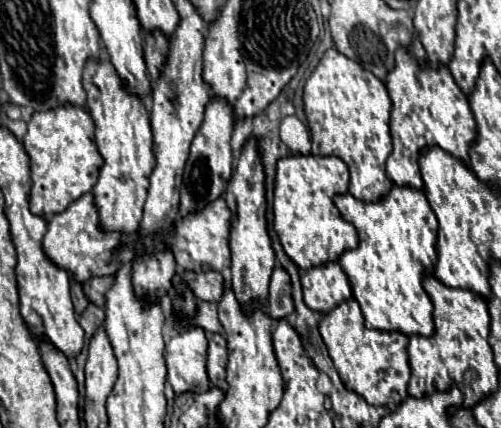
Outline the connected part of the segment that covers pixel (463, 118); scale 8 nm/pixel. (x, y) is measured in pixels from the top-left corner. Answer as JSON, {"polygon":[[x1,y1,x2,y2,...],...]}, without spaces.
{"polygon":[[397,50,395,70,385,78,387,92,393,100,391,110,391,138,393,152,387,158,387,176,397,186,415,186,423,190,423,178,419,172,419,154,429,146,439,146,451,156,467,164,467,146,475,138,475,118,471,114,467,96,455,84,449,68,441,66,433,70,427,66,423,70,409,50]]}

